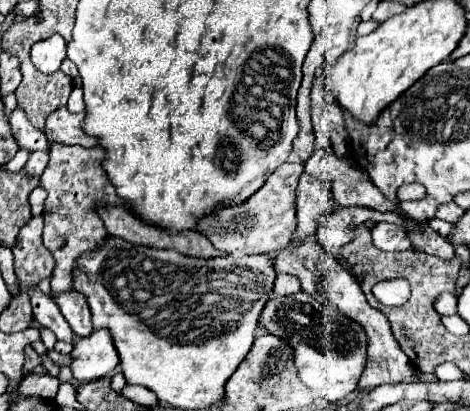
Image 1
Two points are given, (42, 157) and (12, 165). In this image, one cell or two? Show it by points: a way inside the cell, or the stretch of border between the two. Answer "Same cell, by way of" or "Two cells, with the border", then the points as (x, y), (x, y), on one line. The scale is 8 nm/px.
Two cells, with the border (24, 169), (24, 166), (26, 165), (26, 162), (28, 162), (28, 158), (30, 158), (31, 153)

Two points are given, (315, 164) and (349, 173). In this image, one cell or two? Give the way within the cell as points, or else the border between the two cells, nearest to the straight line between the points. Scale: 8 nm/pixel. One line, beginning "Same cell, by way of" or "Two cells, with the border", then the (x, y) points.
Same cell, by way of (315, 165)

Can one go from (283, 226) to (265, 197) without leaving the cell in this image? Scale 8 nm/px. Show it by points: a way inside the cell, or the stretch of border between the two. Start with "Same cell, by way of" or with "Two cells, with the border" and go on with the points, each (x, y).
Same cell, by way of (273, 210)

